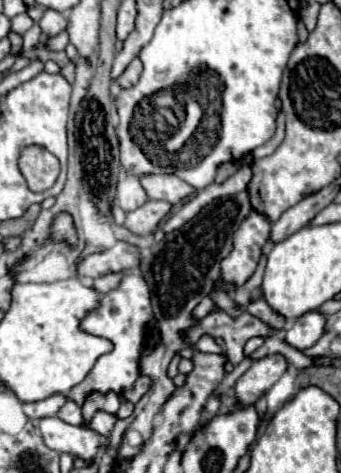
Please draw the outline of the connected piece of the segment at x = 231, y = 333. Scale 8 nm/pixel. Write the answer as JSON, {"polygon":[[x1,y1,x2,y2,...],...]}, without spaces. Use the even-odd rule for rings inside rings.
{"polygon":[[211,311,199,323,191,325,187,333,183,331,181,337,189,345,195,345,204,334,221,338,227,343,227,359,233,365,239,365,245,358,243,351,245,341,256,336,267,338,274,332,274,329,267,327,265,323,247,311,243,311,239,317,227,315,223,311]]}

